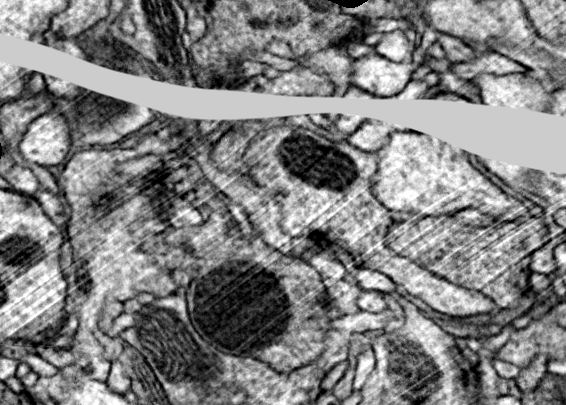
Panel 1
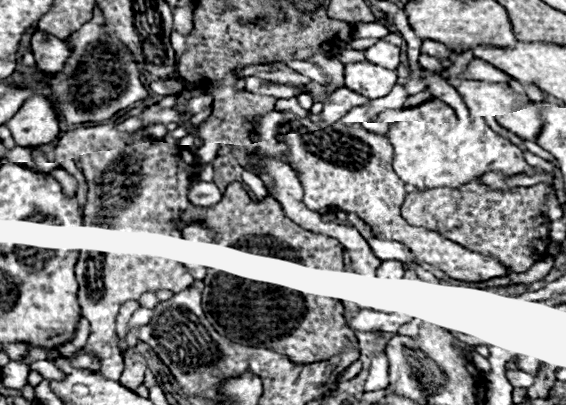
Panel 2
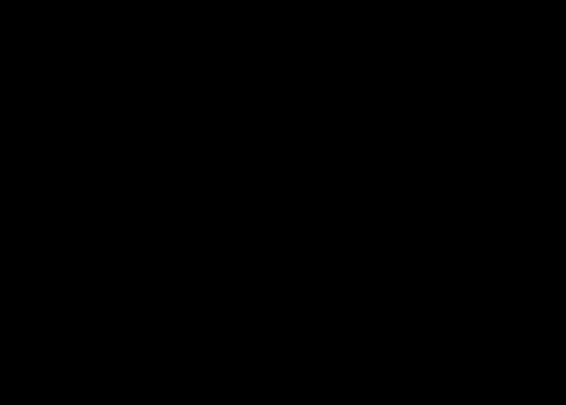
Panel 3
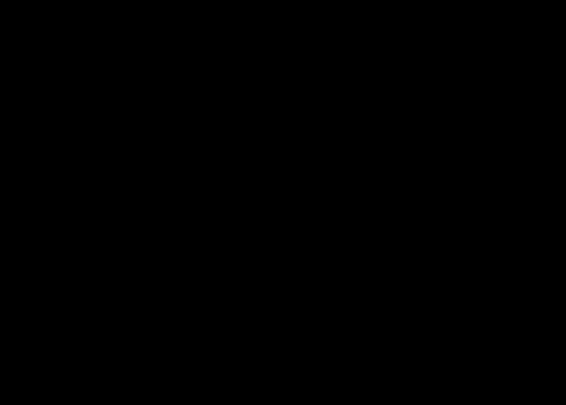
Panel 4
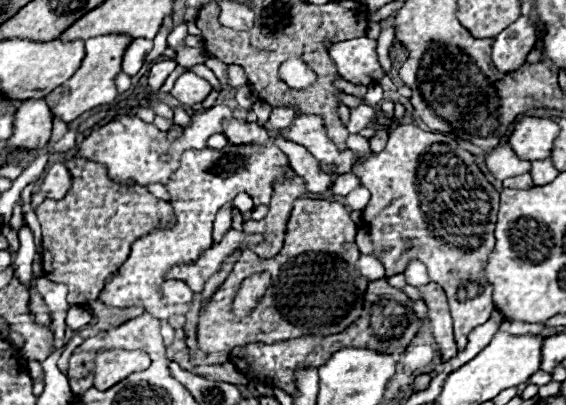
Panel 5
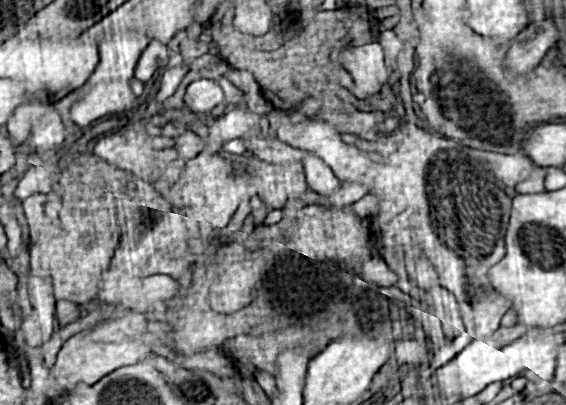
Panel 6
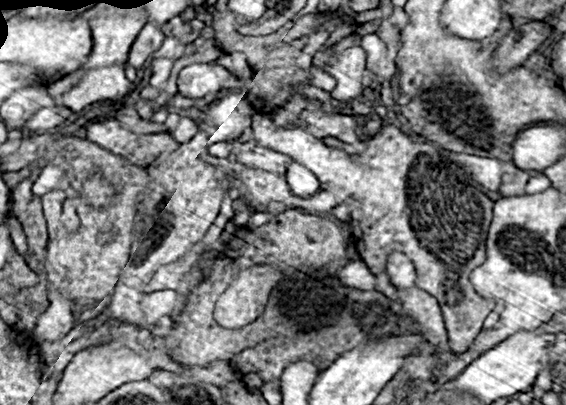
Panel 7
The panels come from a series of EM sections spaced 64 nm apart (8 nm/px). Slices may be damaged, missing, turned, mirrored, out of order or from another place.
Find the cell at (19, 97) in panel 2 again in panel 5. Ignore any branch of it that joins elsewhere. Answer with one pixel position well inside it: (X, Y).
(565, 154)

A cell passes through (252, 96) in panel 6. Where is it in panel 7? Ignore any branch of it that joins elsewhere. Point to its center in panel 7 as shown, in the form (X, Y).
(241, 67)

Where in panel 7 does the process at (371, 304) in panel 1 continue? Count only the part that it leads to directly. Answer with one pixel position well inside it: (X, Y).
(153, 304)

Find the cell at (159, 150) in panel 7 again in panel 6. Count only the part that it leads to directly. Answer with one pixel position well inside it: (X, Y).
(163, 157)

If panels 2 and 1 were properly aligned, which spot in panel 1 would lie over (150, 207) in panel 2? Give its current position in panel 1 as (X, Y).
(134, 230)

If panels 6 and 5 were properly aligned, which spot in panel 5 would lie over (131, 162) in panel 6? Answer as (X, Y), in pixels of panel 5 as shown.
(119, 156)

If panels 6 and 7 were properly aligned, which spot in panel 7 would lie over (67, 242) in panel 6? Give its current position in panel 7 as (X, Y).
(85, 239)

